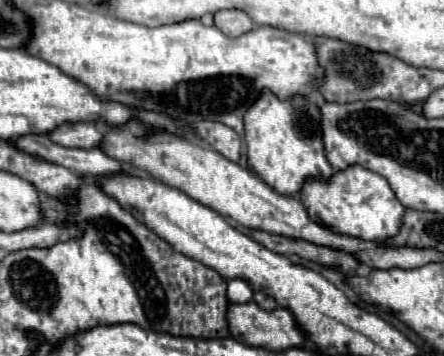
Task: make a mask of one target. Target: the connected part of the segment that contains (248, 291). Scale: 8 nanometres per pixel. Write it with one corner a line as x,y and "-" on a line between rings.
234,278
228,282
228,302
232,304
242,304
242,302
250,302
254,296
254,290
240,278

